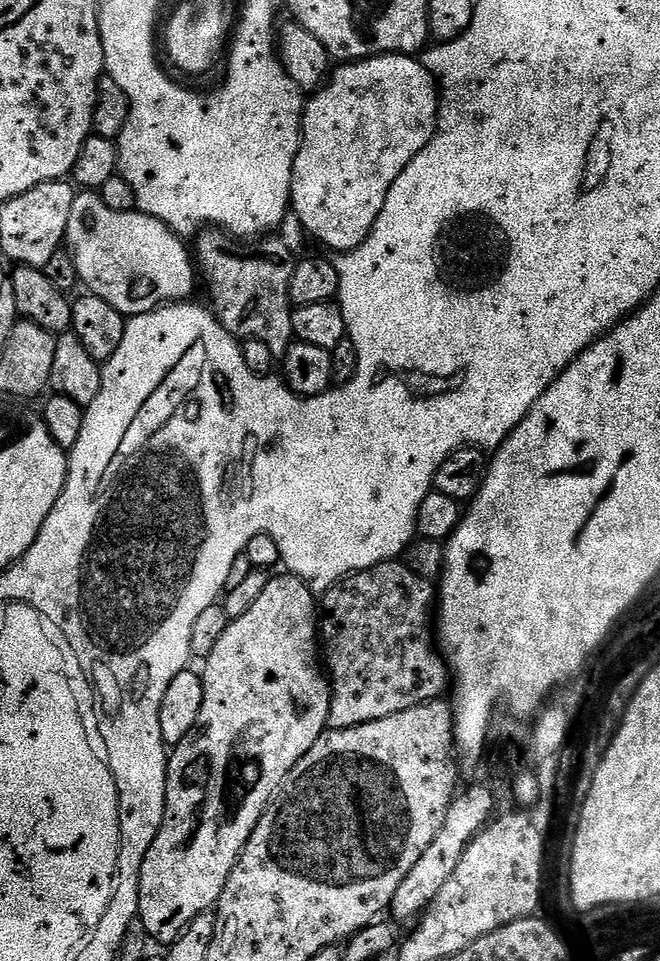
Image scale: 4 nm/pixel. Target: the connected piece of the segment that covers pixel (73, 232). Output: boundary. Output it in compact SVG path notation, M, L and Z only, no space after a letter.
M81 191L70 206L70 222L64 235L67 251L76 267L79 283L84 284L89 293L114 306L125 318L141 316L147 312L155 312L166 304L175 304L189 299L188 296L196 288L198 268L194 263L193 253L185 241L170 226L166 226L158 218L139 210L119 212L110 210L106 202L95 191Z

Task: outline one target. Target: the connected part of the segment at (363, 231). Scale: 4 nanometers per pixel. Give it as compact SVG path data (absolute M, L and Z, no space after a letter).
M397 54L394 56L370 56L366 60L354 60L339 65L340 69L333 71L327 77L326 83L315 93L316 96L307 101L304 106L304 119L300 130L300 149L292 162L292 198L291 211L296 212L300 224L320 244L333 248L333 253L343 254L354 250L370 234L378 214L382 214L382 206L386 206L386 194L390 194L390 186L406 170L406 166L421 152L430 142L430 138L438 131L438 117L440 115L440 98L438 85L435 79L429 75L428 69L415 55Z

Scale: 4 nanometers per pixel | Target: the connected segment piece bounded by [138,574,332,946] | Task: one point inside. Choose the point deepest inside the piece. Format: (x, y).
(262, 682)

